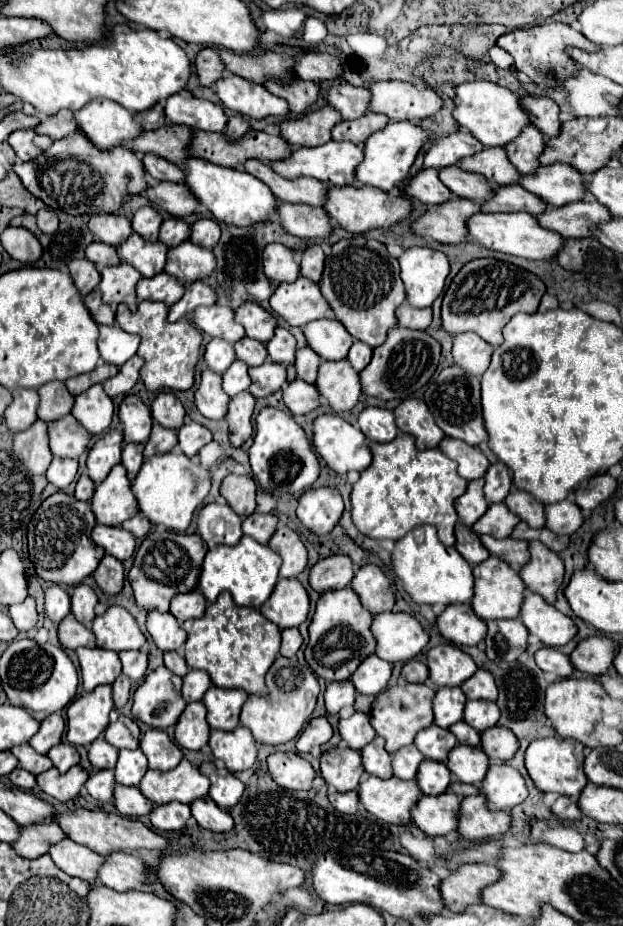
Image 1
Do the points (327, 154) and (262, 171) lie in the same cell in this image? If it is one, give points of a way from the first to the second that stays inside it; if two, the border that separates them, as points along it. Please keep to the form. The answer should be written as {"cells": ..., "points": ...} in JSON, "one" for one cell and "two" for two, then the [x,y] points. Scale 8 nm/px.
{"cells":"two","points":[[268,163],[274,171],[277,171],[281,176],[289,180],[304,177],[316,178],[321,182],[325,182],[330,187]]}

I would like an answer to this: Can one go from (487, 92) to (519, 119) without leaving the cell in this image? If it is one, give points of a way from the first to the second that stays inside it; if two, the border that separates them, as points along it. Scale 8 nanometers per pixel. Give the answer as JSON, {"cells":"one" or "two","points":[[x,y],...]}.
{"cells":"one","points":[[501,108]]}

